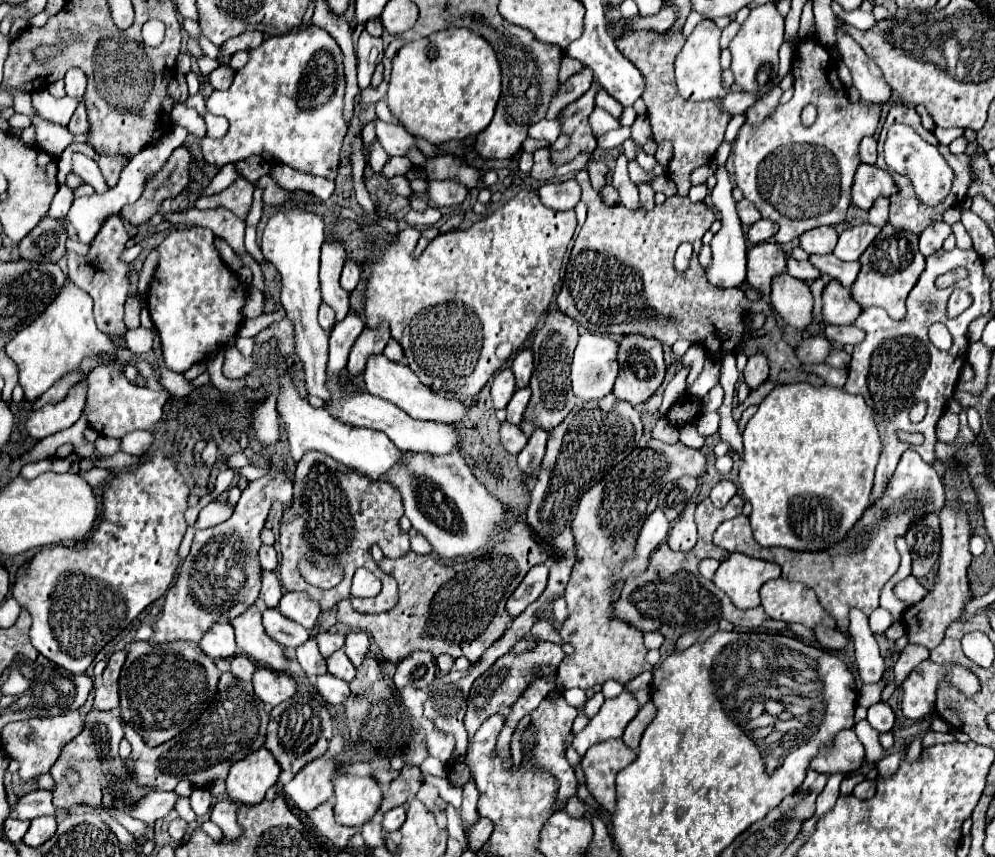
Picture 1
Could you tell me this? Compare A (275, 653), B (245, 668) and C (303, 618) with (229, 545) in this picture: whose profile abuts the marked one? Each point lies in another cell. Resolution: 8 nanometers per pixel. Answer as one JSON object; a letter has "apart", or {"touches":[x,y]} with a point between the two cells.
{"A":{"touches":[243,612]},"B":"apart","C":"apart"}

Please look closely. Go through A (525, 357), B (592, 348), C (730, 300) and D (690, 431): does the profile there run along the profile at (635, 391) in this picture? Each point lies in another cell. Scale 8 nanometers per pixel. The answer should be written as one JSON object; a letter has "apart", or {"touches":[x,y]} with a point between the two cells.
{"A":"apart","B":{"touches":[618,368]},"C":{"touches":[646,335]},"D":"apart"}

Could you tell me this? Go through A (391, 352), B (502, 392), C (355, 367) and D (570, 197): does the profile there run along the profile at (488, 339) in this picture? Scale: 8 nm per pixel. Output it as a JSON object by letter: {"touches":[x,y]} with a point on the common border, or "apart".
{"A":{"touches":[401,347]},"B":{"touches":[497,371]},"C":{"touches":[380,322]},"D":{"touches":[548,206]}}

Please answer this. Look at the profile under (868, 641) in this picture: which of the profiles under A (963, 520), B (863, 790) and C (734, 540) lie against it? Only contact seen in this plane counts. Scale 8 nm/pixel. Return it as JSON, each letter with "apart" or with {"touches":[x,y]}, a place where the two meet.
{"A":"apart","B":"apart","C":{"touches":[849,613]}}

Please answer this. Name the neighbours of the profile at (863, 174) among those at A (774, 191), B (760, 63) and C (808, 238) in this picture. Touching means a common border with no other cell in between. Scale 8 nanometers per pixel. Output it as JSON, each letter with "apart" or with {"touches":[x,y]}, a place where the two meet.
{"A":{"touches":[852,182]},"B":"apart","C":"apart"}

